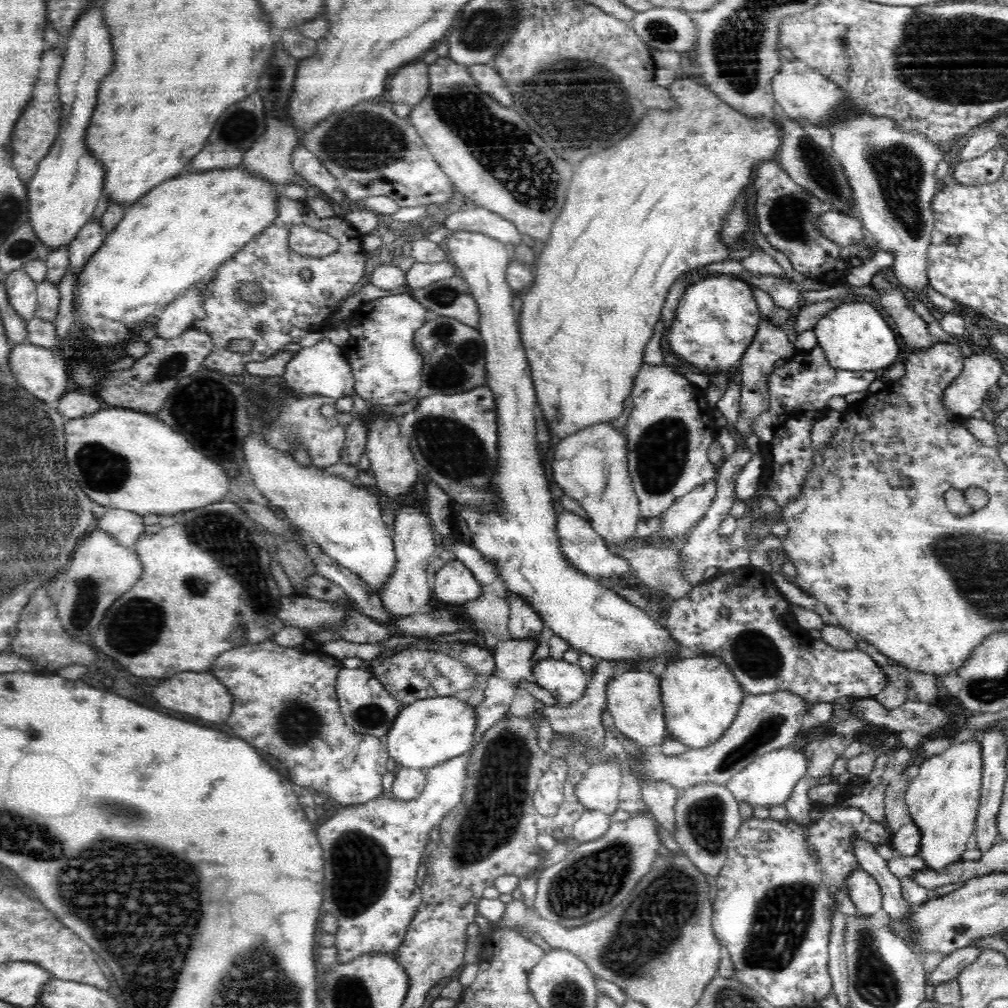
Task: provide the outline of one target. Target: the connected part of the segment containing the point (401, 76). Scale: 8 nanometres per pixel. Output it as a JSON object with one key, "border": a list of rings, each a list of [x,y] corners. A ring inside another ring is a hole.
{"border":[[[412,63],[401,69],[390,80],[388,96],[394,103],[413,107],[424,100],[430,90],[428,65]]]}

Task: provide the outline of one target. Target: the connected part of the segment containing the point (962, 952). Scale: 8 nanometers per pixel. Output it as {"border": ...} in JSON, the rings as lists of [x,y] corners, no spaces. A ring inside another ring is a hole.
{"border":[[[974,944],[952,952],[952,954],[943,958],[932,974],[928,975],[928,984],[936,988],[936,986],[940,986],[942,982],[958,979],[960,972],[971,962],[974,962],[984,950],[987,949],[982,947],[978,948],[978,946]]]}

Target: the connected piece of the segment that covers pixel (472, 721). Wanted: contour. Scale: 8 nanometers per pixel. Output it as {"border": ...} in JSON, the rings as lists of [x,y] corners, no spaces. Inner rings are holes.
{"border":[[[453,695],[425,698],[401,707],[383,742],[398,767],[426,771],[441,762],[470,752],[477,721],[476,709]]]}

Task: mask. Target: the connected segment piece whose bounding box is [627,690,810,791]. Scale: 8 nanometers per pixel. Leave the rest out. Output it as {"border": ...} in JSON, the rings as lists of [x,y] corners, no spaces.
{"border":[[[776,690],[757,695],[746,694],[736,718],[714,742],[704,747],[688,749],[680,756],[666,756],[660,753],[659,748],[648,748],[641,755],[640,753],[635,757],[627,755],[630,769],[639,782],[661,780],[680,791],[704,782],[726,785],[759,756],[779,747],[790,747],[790,744],[802,734],[808,708],[810,708],[808,699],[790,690]]]}

